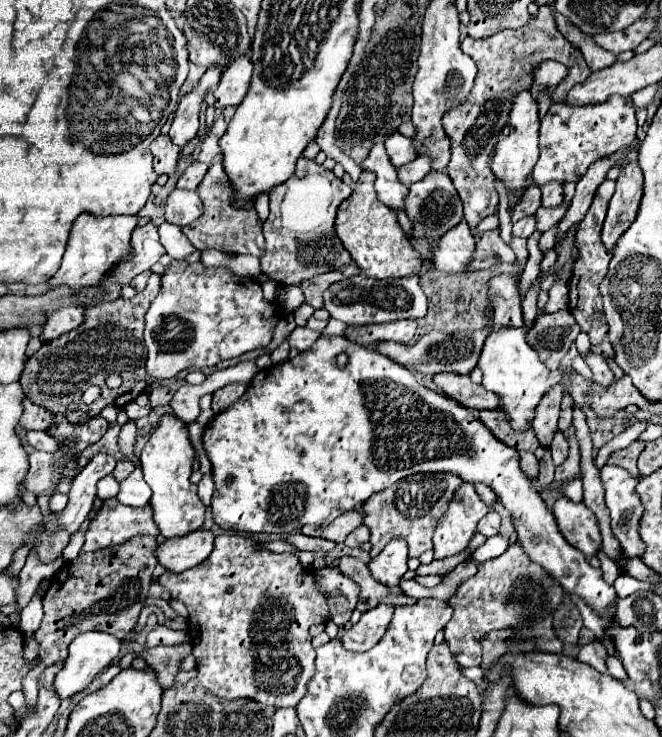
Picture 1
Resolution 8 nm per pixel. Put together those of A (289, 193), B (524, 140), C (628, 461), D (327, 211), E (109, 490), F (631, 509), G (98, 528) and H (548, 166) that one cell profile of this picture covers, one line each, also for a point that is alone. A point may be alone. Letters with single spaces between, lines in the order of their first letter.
A D
B
C
E
F
G
H

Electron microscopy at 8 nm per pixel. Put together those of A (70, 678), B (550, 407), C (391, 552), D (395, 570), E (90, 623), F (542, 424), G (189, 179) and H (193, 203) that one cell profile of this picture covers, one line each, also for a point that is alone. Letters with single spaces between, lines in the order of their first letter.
A
B F
C D
E
G
H

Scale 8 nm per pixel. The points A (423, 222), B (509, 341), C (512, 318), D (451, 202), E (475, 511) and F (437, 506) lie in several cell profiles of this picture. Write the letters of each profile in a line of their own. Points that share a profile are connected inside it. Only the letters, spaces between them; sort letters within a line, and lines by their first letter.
A D
B
C
E
F

